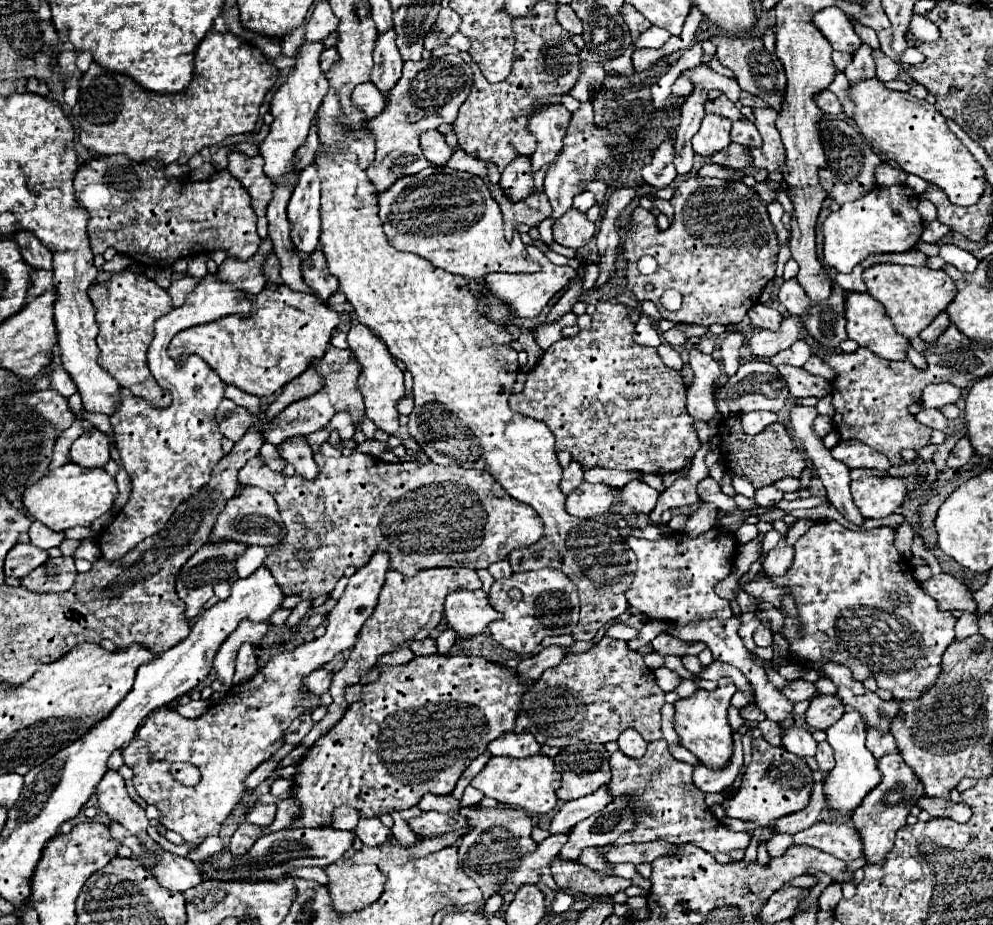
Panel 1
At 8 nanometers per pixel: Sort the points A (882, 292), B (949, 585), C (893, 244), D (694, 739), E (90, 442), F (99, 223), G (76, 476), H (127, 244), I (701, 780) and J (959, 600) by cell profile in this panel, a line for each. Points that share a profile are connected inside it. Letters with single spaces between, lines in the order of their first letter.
A
B J
C
D
E
F H
G
I

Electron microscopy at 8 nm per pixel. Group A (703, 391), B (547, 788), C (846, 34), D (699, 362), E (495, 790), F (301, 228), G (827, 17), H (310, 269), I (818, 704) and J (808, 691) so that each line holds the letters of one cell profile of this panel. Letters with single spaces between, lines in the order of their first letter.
A D
B E
C G
F
H
I
J

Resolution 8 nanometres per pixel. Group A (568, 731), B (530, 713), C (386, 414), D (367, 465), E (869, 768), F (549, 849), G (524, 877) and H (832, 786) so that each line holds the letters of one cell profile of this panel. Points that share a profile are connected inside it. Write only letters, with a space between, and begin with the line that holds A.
A B
C
D
E H
F G

